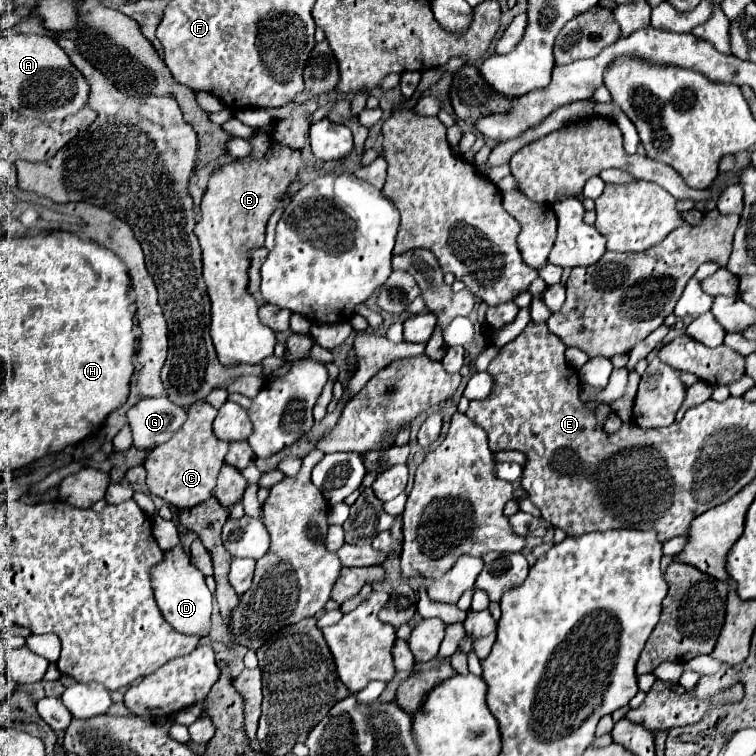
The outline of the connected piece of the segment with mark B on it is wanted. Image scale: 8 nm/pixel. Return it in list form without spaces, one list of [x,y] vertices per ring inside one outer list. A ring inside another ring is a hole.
[[[301,108],[285,120],[275,120],[271,128],[257,130],[251,156],[217,168],[205,190],[195,234],[203,248],[203,280],[211,298],[211,338],[223,366],[261,364],[273,356],[275,332],[259,322],[257,302],[247,292],[247,252],[263,244],[269,216],[289,202],[287,186],[303,170],[299,152],[307,132],[309,120]]]

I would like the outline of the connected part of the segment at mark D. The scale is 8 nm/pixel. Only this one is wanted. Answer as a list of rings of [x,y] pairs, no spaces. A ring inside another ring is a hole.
[[[183,548],[165,552],[163,562],[153,570],[153,592],[157,606],[163,618],[181,634],[193,634],[199,638],[209,636],[211,632],[211,612],[213,612],[213,594],[205,584],[205,576],[189,562],[189,556]]]

